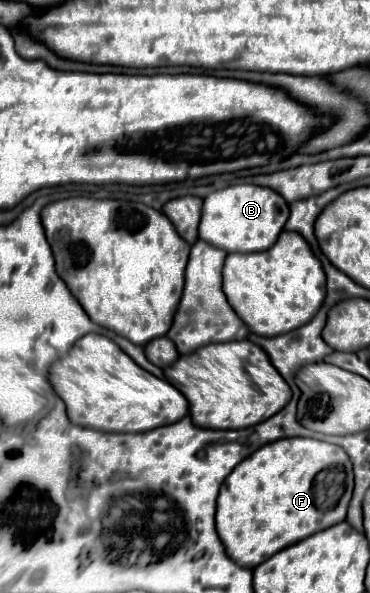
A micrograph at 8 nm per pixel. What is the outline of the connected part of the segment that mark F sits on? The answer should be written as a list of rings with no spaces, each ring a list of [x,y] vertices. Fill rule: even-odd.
[[[306,437],[268,443],[240,461],[220,487],[216,509],[220,541],[238,565],[254,569],[276,551],[346,519],[352,489],[352,463],[346,461],[342,447]],[[318,475],[338,475],[338,479],[320,481]]]

